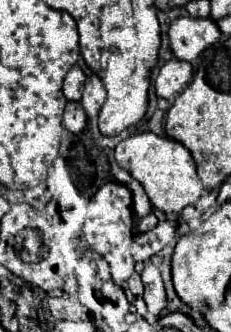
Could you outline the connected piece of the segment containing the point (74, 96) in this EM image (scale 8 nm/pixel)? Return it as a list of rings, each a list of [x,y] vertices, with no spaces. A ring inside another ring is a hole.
[[[71,69],[65,77],[65,83],[63,83],[63,95],[67,101],[75,101],[79,103],[81,101],[81,89],[83,89],[83,83],[85,83],[85,77],[79,69]]]

